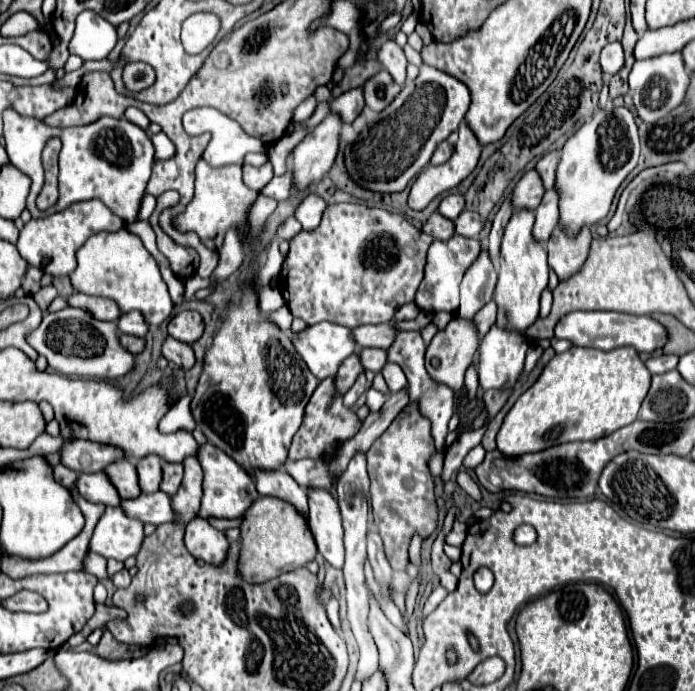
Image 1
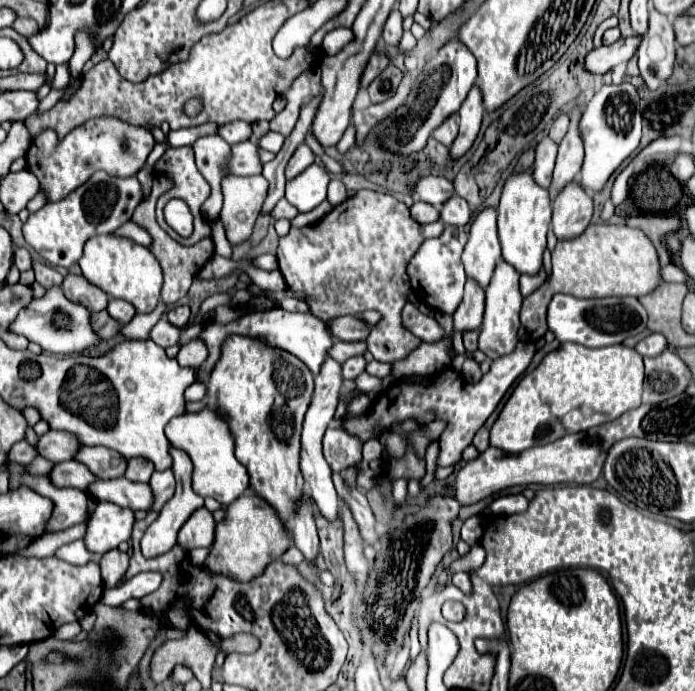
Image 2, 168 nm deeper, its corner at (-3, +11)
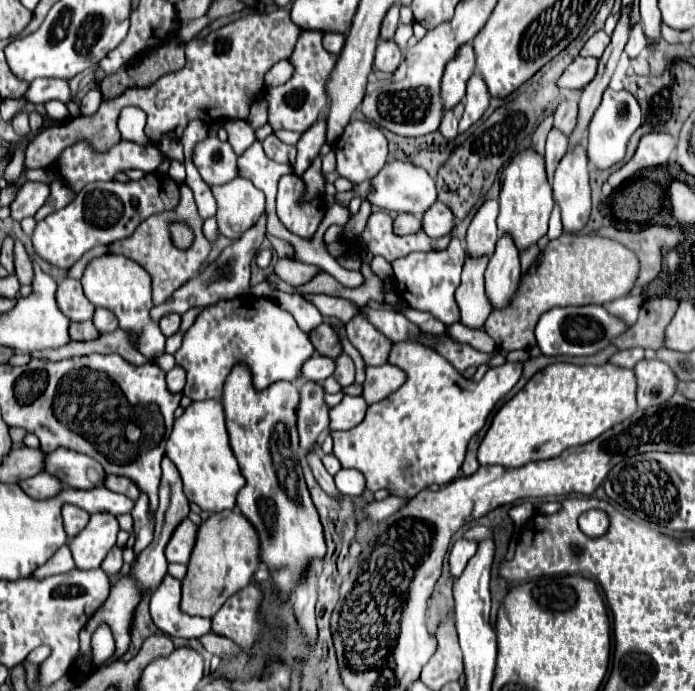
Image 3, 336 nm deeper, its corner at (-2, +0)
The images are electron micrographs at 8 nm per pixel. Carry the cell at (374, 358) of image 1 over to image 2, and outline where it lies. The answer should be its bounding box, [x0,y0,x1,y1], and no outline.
[329,340,367,362]

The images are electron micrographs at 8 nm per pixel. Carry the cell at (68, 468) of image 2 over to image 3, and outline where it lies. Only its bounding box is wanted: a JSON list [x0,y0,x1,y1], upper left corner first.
[18,473,62,499]

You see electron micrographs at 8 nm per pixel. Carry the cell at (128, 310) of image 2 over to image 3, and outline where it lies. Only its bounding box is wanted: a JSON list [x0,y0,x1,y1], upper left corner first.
[92,309,118,333]

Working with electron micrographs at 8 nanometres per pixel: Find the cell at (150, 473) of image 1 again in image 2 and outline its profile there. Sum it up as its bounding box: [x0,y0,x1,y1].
[125,458,155,482]

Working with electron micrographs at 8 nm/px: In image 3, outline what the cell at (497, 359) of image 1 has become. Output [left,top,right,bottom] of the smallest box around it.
[486,235,520,309]

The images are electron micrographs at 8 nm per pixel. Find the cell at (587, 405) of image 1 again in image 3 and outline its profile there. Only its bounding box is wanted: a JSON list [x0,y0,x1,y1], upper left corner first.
[478,363,636,467]

